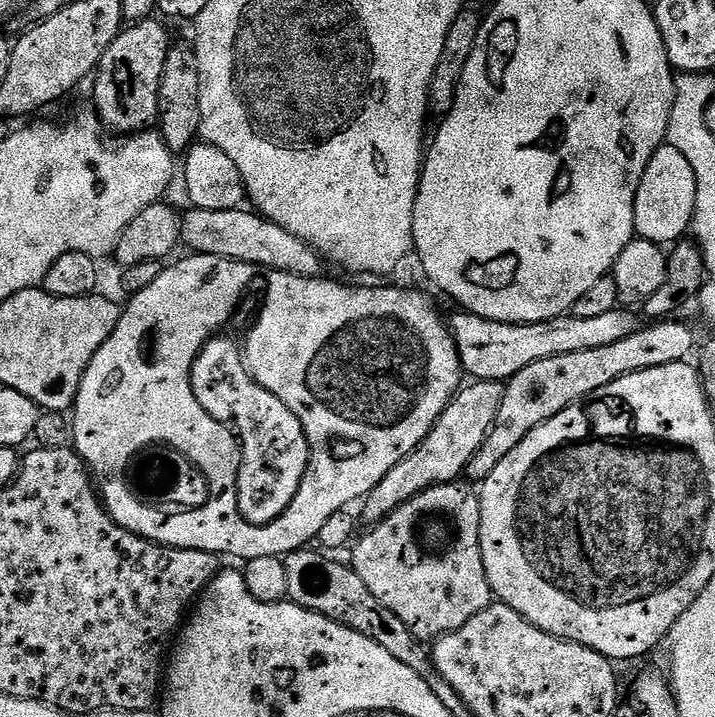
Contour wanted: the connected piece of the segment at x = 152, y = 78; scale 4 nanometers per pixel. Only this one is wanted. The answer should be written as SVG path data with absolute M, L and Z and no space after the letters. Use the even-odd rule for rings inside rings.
M149 18L129 23L120 31L118 38L110 42L106 54L102 54L100 64L94 73L96 89L93 90L92 96L96 99L94 111L100 117L100 123L105 129L113 128L116 132L124 132L120 134L135 134L145 131L149 127L147 124L151 120L153 123L159 117L158 90L162 82L162 66L166 66L166 54L170 47L168 32L159 22L161 23L159 19Z

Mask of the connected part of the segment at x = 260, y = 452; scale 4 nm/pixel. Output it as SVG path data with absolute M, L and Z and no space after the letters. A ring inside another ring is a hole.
M244 378L237 386L236 397L229 402L228 412L236 419L234 431L240 442L240 466L236 487L239 513L243 520L251 525L268 525L289 508L308 469L308 439L302 430L302 422L298 422L291 408L287 408L278 397L270 394L270 390L266 390L251 378Z

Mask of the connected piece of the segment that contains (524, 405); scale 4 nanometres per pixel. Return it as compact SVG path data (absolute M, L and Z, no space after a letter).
M665 318L659 322L649 323L647 326L649 328L639 327L637 332L630 334L630 338L622 338L622 342L613 342L611 346L598 346L598 350L582 350L578 354L562 354L554 358L542 358L542 362L530 362L530 366L526 366L526 370L518 370L518 374L514 374L512 379L504 384L504 397L498 408L497 417L494 418L492 428L486 434L481 448L469 460L466 469L467 479L483 482L486 478L490 478L490 474L497 468L498 462L502 462L502 458L506 458L506 454L510 454L510 450L514 450L514 446L518 446L518 442L522 442L522 438L526 438L526 434L530 434L530 430L542 426L550 418L554 418L562 410L566 410L566 406L594 395L598 390L602 390L602 386L610 386L610 382L622 378L626 374L687 361L692 347L694 347L693 352L697 347L696 336L692 333L691 326L683 324L680 318Z

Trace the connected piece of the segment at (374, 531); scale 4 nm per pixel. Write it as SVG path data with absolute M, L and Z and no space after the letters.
M453 482L422 490L387 518L371 525L351 549L351 568L421 642L435 642L466 626L474 614L494 603L482 566L480 498L467 486Z

